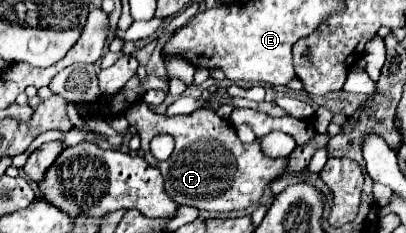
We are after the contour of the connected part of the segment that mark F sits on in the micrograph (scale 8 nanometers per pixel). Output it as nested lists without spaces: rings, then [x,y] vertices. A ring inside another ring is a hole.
[[[144,101],[132,105],[126,113],[130,125],[138,129],[144,159],[158,167],[164,175],[166,193],[178,203],[206,211],[238,211],[252,203],[258,203],[264,187],[286,169],[286,159],[270,159],[260,151],[260,143],[246,145],[238,139],[234,125],[228,119],[218,117],[214,111],[200,109],[192,115],[156,115]],[[158,133],[174,137],[176,147],[166,161],[158,161],[150,153],[150,141]]]

